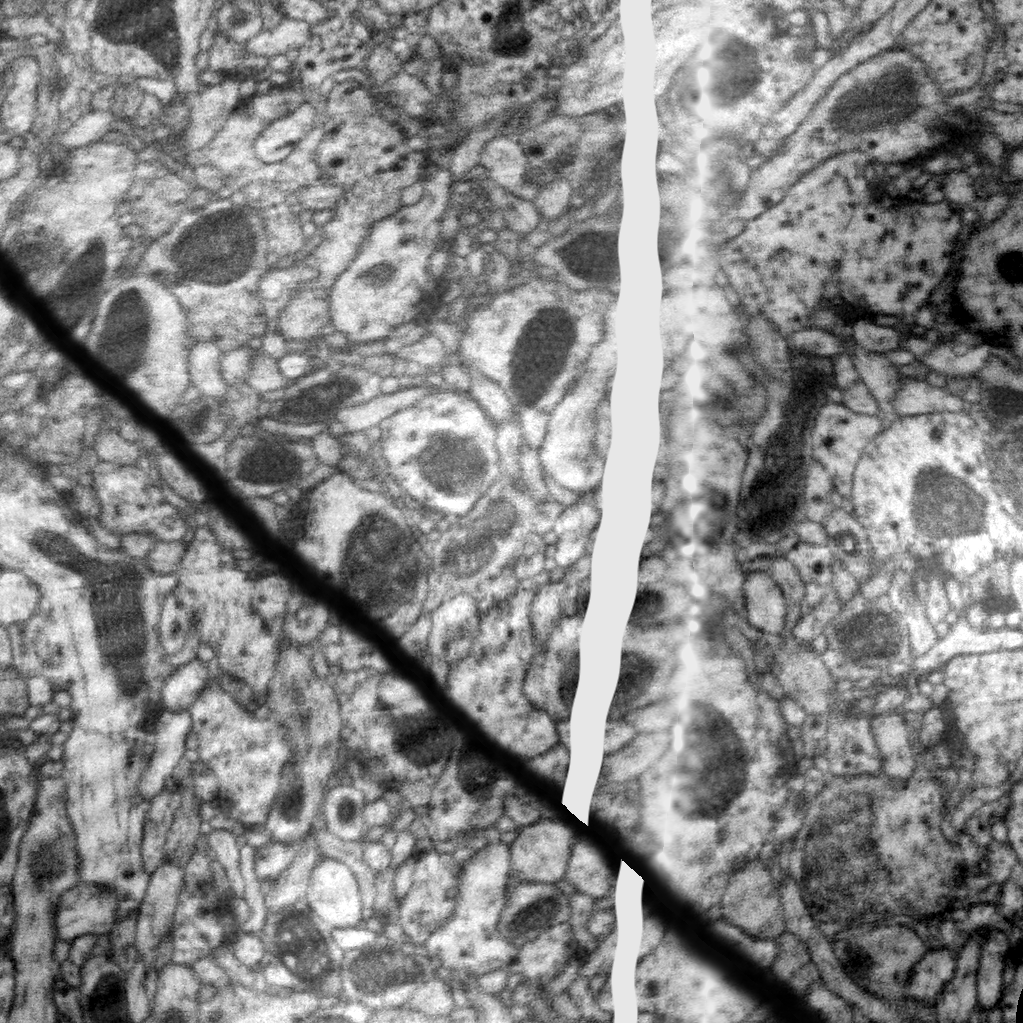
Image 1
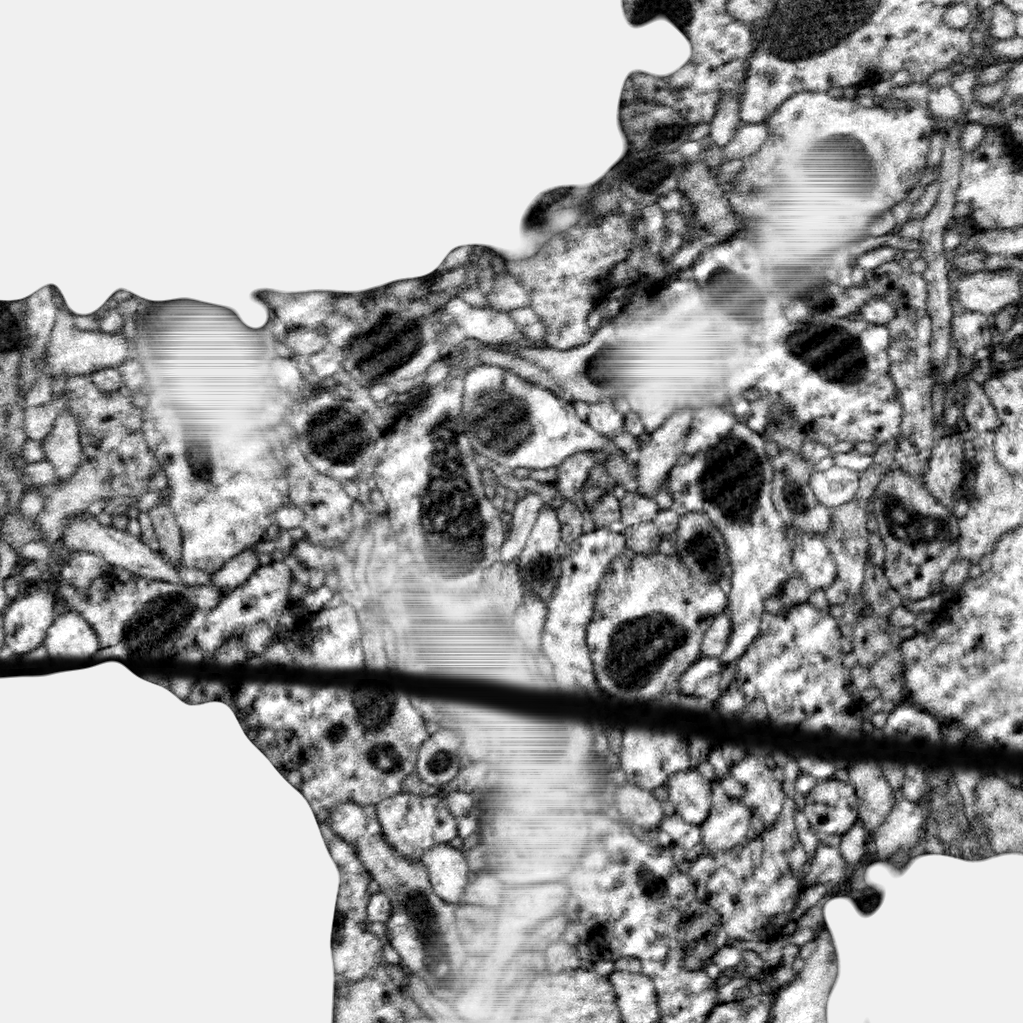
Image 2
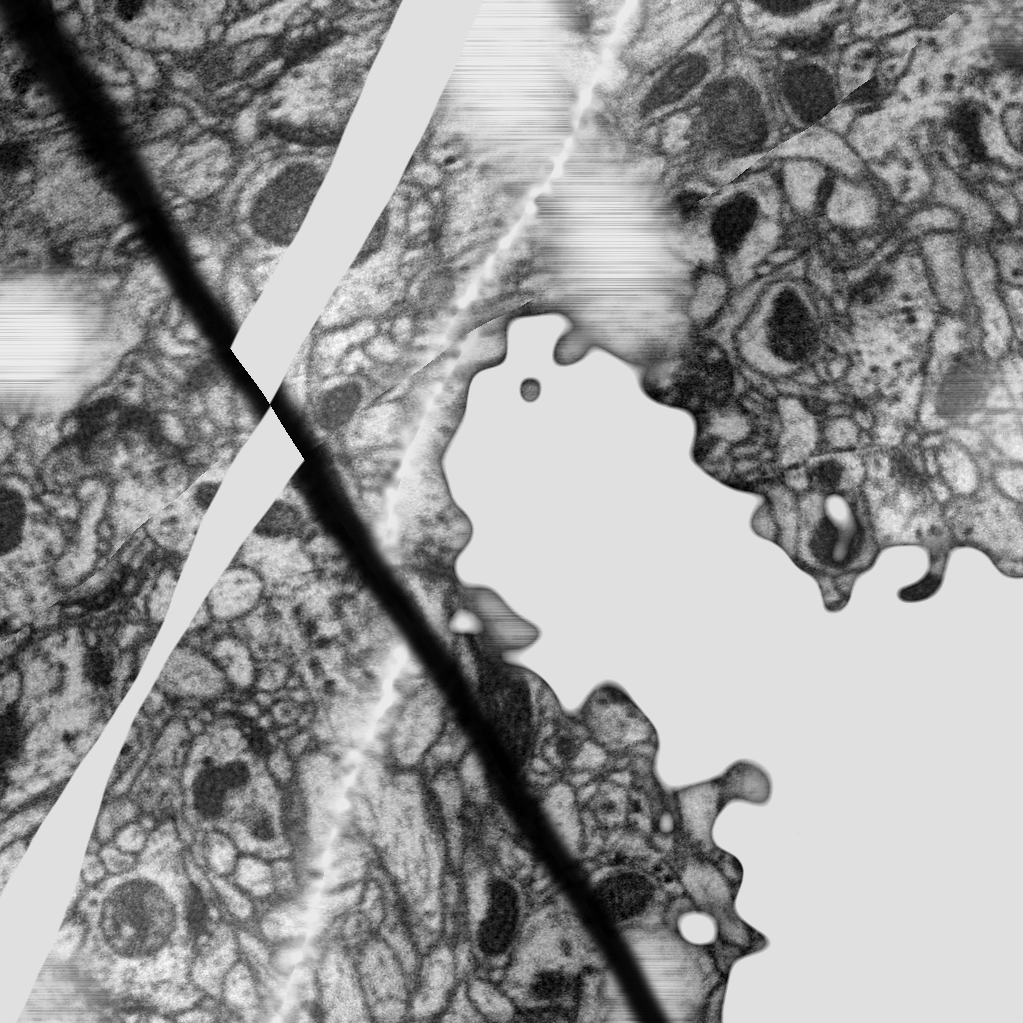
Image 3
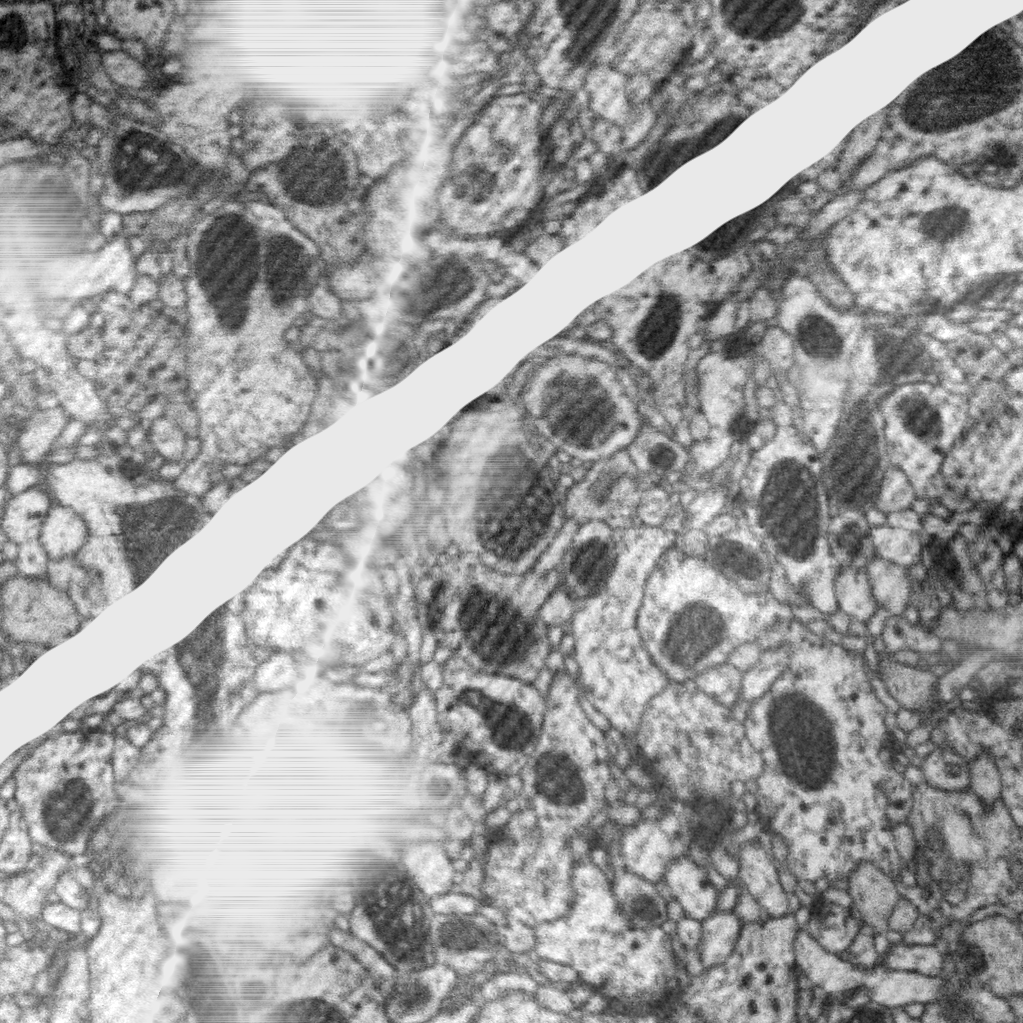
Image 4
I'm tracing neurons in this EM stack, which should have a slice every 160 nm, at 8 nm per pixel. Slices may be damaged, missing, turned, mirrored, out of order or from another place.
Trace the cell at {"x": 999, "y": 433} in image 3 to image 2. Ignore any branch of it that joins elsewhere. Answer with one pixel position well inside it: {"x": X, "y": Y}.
{"x": 836, "y": 486}

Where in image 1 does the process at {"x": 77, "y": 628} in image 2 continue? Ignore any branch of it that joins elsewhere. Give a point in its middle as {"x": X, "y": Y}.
{"x": 14, "y": 597}

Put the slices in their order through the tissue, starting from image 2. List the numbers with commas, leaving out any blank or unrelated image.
2, 4, 1, 3

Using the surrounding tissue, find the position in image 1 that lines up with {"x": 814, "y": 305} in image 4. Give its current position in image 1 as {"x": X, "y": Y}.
{"x": 733, "y": 321}

